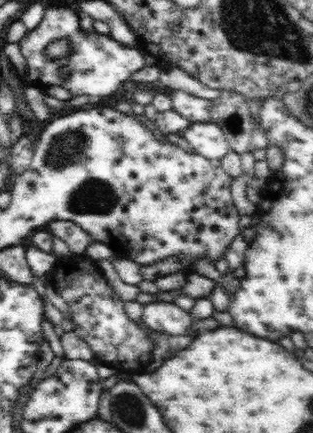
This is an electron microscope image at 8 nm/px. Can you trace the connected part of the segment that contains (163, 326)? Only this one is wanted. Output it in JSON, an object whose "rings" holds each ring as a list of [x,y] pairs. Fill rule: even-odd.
{"rings":[[[153,301],[144,305],[142,319],[148,330],[181,336],[187,334],[194,318],[173,302]]]}

